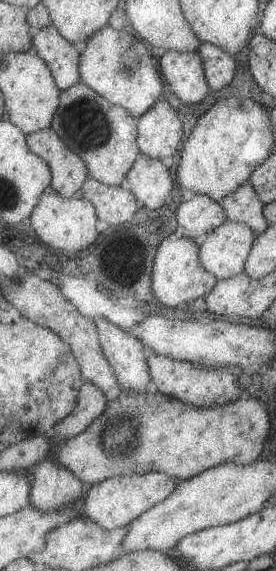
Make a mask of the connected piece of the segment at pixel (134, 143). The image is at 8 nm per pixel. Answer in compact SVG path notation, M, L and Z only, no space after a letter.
M81 82L61 92L61 104L52 128L87 163L91 178L109 186L126 185L127 174L140 157L139 121L123 106L109 102Z

